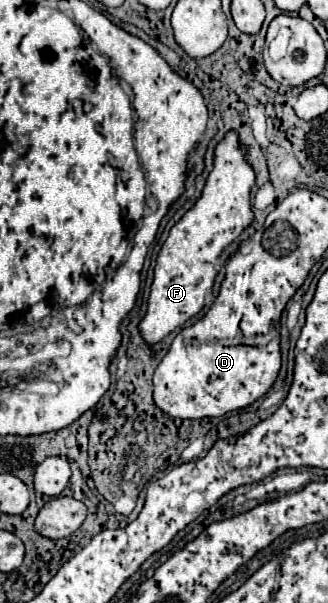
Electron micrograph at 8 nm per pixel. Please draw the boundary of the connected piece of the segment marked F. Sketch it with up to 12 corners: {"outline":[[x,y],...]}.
{"outline":[[229,130],[159,250],[139,334],[201,312],[221,252],[253,222],[255,170]]}

